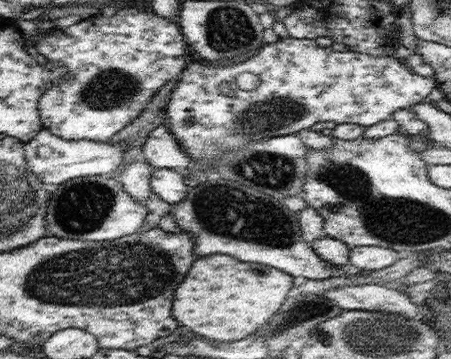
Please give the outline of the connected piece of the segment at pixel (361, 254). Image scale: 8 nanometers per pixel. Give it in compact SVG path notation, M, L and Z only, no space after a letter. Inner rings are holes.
M358 246L349 251L348 267L358 271L376 271L392 266L399 259L399 252L381 246Z

